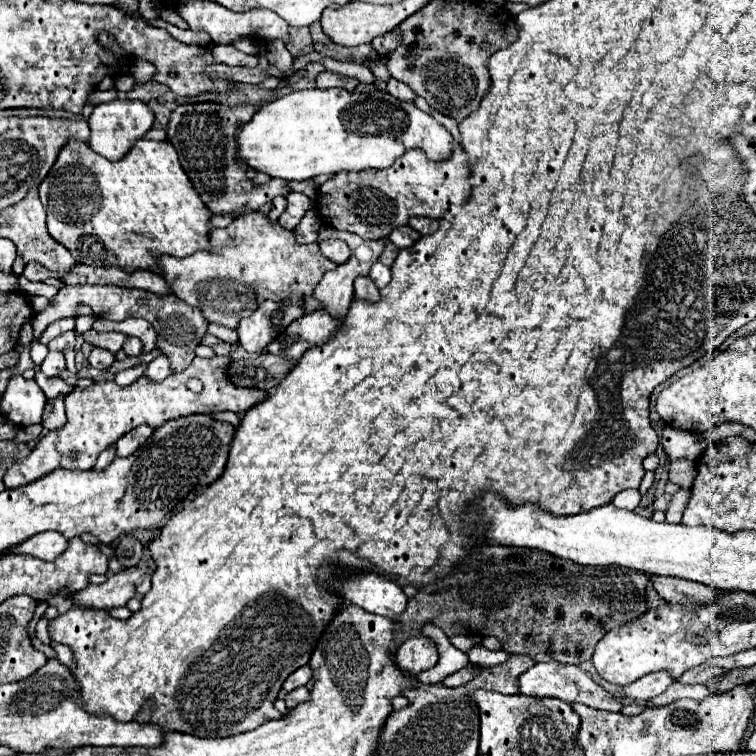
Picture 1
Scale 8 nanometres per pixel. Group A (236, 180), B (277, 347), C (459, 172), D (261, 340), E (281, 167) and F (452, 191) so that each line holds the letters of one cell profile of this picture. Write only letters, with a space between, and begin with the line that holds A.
A
B
C F
D
E

